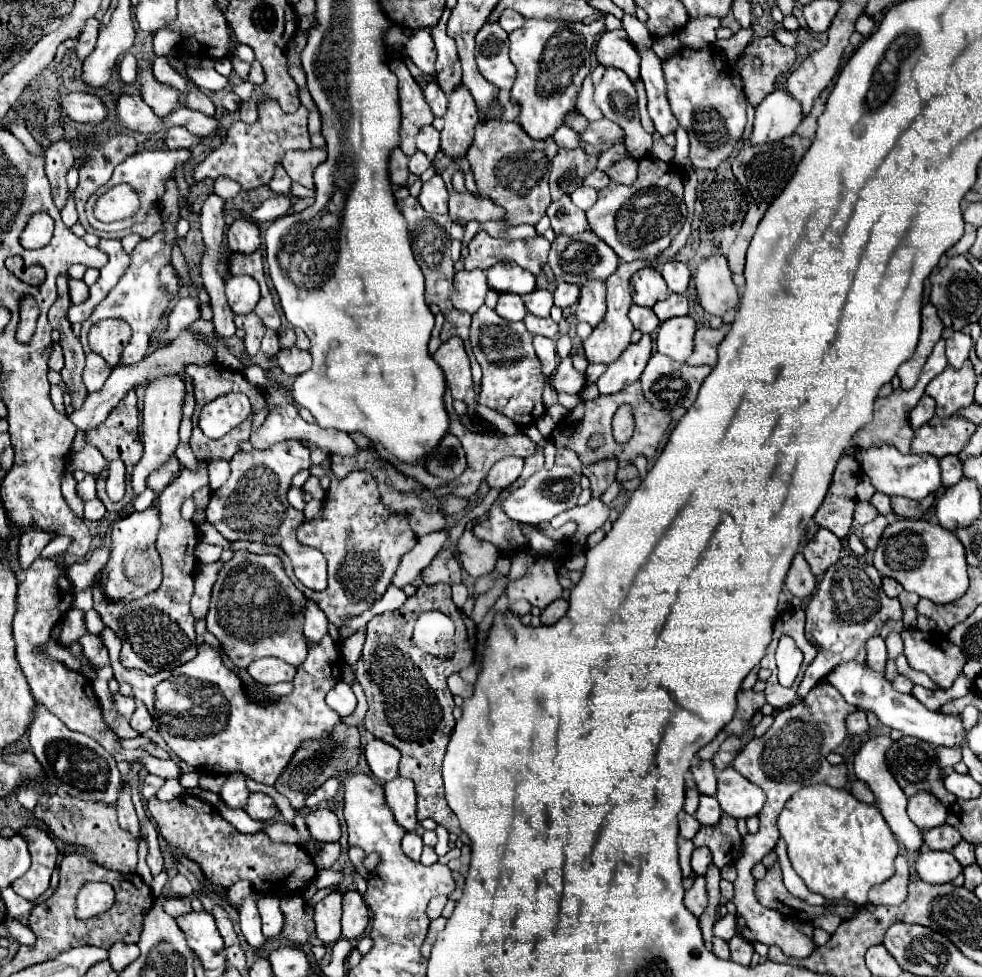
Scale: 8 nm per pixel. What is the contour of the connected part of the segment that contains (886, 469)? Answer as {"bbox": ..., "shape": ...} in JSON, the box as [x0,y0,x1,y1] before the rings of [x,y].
{"bbox":[856,445,940,501],"shape":[[[878,445],[870,447],[868,451],[856,451],[856,459],[860,461],[864,473],[870,477],[876,491],[882,491],[886,495],[902,495],[908,499],[920,501],[928,493],[934,493],[940,487],[940,467],[938,459],[934,455],[904,455],[892,445]]]}

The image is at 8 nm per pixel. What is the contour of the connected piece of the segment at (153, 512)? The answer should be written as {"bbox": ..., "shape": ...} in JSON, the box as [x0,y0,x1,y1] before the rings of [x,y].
{"bbox":[102,507,162,603],"shape":[[[150,507],[142,513],[132,513],[120,519],[112,529],[112,547],[110,547],[110,561],[102,569],[102,593],[112,603],[126,603],[146,593],[158,589],[162,583],[162,569],[160,557],[154,547],[156,533],[158,533],[158,509]]]}

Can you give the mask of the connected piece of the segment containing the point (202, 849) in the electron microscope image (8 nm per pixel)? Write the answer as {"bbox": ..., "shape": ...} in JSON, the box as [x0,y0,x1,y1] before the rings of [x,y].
{"bbox":[148,795,316,897],"shape":[[[182,795],[172,801],[152,797],[148,799],[148,813],[156,821],[158,831],[168,845],[180,855],[196,861],[206,879],[214,885],[230,887],[240,879],[250,879],[254,891],[260,895],[288,897],[300,893],[316,875],[312,857],[300,845],[276,843],[262,831],[254,835],[240,833],[218,813],[214,805],[194,795]]]}

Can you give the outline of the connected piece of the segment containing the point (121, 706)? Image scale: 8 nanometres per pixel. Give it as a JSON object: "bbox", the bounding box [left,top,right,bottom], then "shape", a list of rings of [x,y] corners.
{"bbox":[114,693,136,717],"shape":[[[114,693],[114,699],[116,699],[116,709],[118,709],[118,713],[122,713],[122,715],[126,715],[126,717],[130,717],[130,715],[134,713],[136,703],[134,703],[132,697],[116,697],[116,693]]]}

